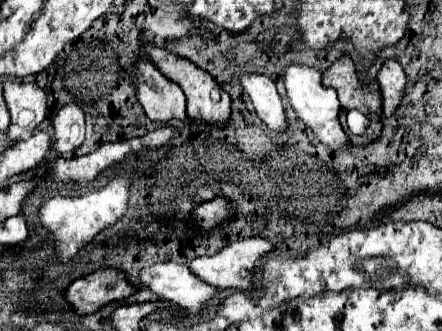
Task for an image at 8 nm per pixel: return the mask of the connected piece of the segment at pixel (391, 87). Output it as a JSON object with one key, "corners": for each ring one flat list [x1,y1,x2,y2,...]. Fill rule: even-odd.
{"corners":[[386,60,382,70,378,72,378,84,384,96,384,116,390,118,394,110,400,106,404,88,406,88,406,74,398,60]]}

